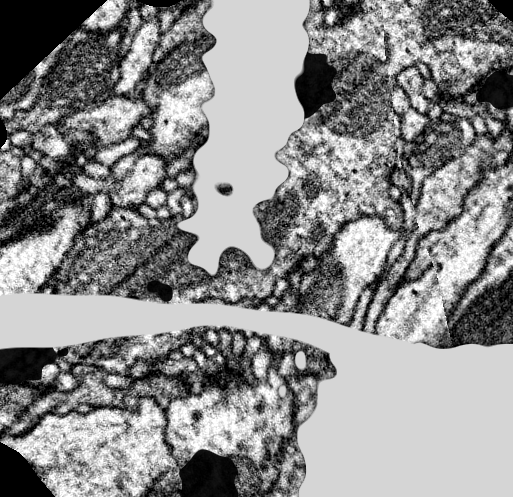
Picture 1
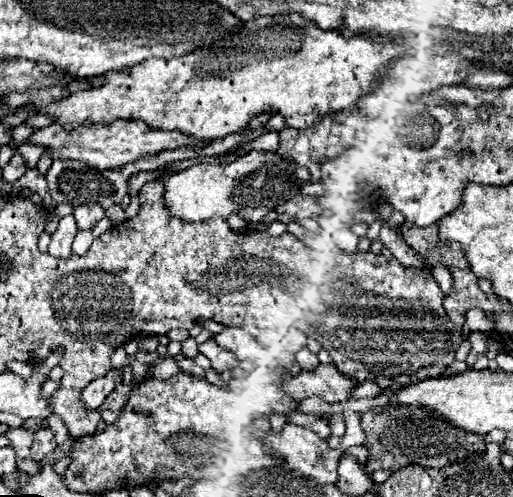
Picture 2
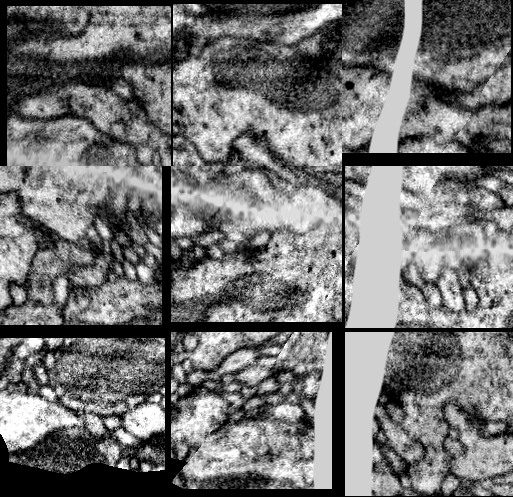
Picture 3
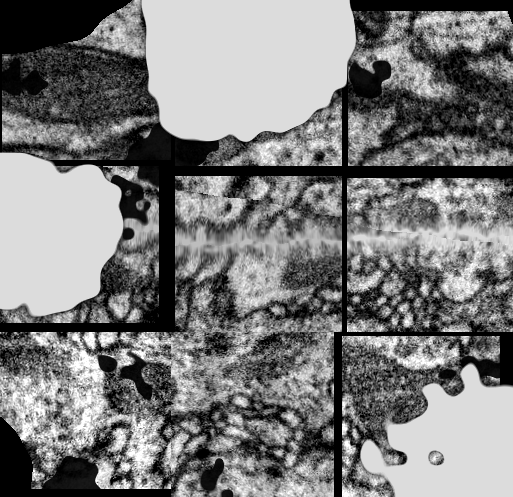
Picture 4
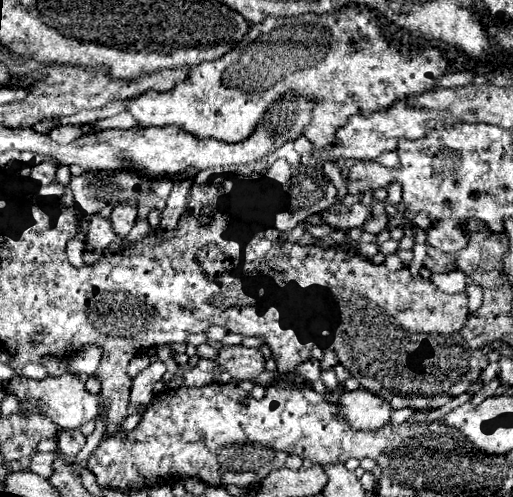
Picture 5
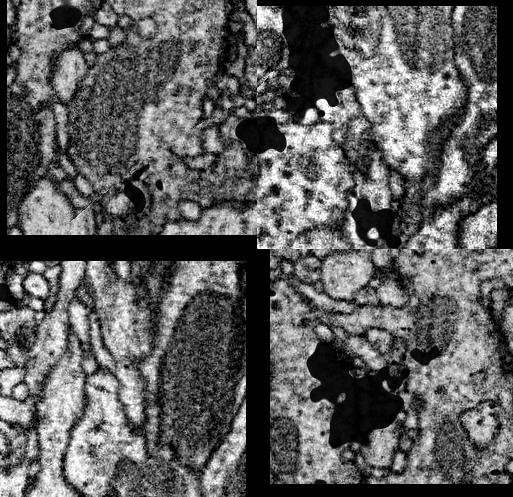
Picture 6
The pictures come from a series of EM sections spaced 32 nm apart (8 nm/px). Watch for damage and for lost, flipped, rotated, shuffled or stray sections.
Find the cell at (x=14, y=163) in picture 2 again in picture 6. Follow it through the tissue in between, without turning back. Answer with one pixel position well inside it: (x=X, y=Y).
(x=36, y=286)

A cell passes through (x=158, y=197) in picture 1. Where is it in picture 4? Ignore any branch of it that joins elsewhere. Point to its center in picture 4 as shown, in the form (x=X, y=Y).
(x=350, y=448)

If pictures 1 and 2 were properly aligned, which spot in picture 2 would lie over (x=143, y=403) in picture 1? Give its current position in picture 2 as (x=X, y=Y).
(x=444, y=246)

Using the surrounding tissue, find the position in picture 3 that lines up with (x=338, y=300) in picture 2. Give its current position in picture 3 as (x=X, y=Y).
(x=154, y=347)

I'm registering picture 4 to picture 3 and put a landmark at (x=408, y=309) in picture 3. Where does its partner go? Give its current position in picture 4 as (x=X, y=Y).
(x=152, y=350)

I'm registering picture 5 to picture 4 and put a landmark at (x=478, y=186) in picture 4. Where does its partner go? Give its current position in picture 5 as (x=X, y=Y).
(x=505, y=138)

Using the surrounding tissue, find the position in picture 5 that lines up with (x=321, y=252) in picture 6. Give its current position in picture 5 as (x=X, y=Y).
(x=55, y=428)

